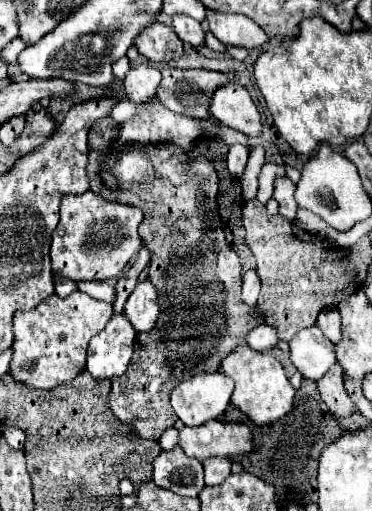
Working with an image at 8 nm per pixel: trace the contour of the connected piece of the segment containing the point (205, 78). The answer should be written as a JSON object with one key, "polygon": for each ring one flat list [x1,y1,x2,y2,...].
{"polygon":[[161,69,161,83,159,83,159,99,165,107,173,113,189,115,205,119,209,117,209,103,213,93,227,83,227,75,219,71,207,69]]}

